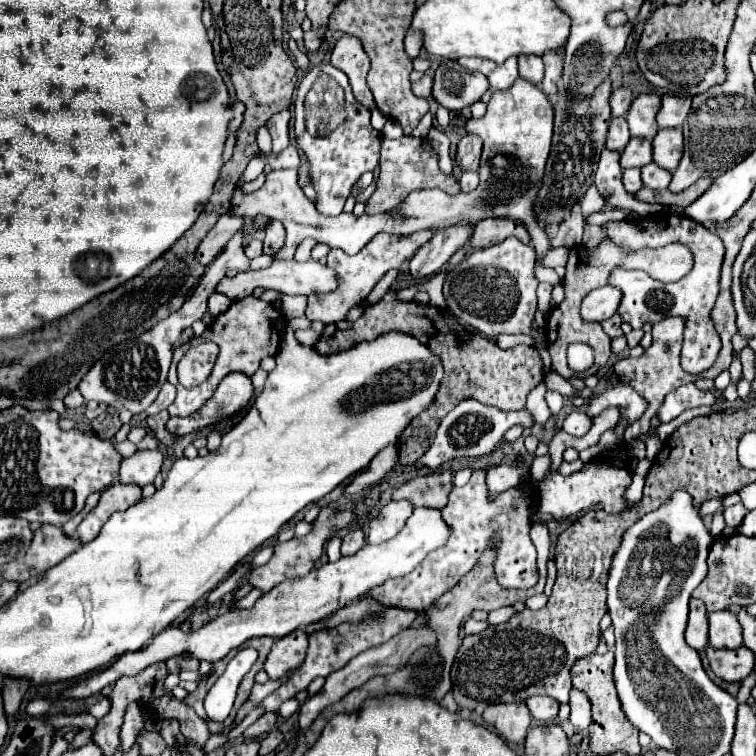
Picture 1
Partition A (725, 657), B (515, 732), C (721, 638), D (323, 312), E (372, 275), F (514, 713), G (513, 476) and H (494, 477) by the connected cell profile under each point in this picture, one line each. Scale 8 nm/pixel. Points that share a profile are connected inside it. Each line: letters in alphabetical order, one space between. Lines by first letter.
A
B F
C
D E
G H

